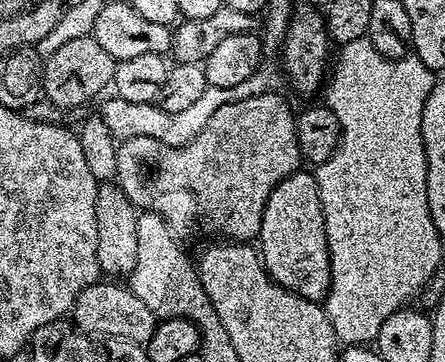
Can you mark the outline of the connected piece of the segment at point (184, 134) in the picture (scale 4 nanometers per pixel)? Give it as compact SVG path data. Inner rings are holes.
M260 73L254 74L246 81L242 81L242 85L234 85L234 89L218 89L208 86L206 93L197 97L187 109L182 109L182 113L166 113L156 103L139 103L138 101L120 99L118 103L120 107L110 108L108 115L103 116L104 124L118 141L134 137L150 137L156 138L168 146L186 146L202 133L202 129L206 128L206 123L213 116L214 111L221 108L222 105L267 92L270 85L268 85L267 79L262 76L263 74Z

